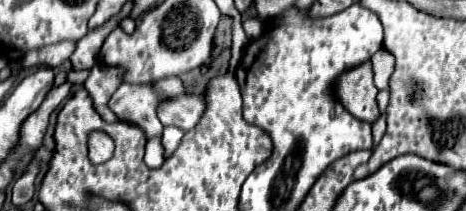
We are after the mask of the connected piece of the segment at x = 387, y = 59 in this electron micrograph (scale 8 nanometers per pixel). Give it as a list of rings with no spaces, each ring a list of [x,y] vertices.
[[[381,48],[373,58],[373,72],[375,72],[375,86],[379,90],[385,90],[389,86],[389,78],[393,74],[395,68],[395,58],[391,52],[385,52],[385,48]]]

